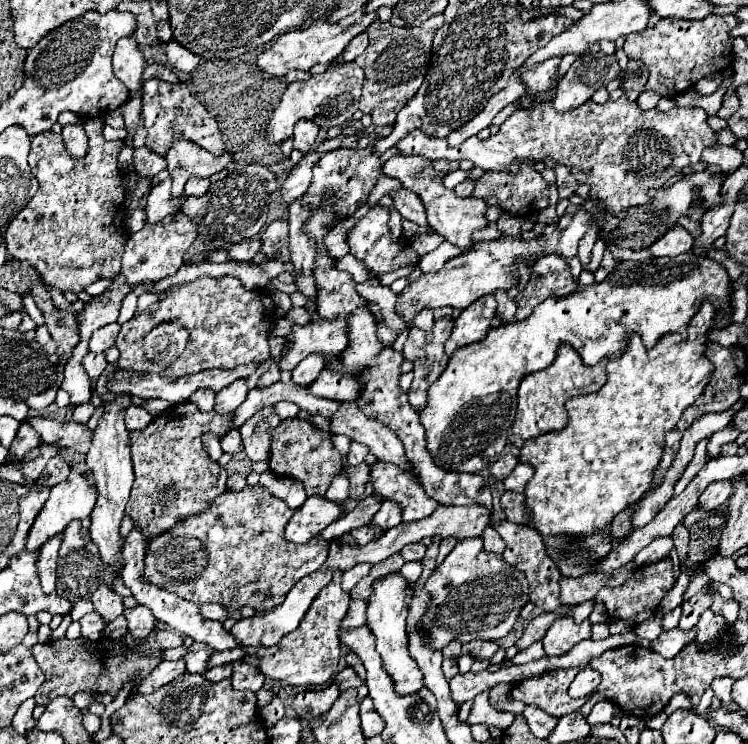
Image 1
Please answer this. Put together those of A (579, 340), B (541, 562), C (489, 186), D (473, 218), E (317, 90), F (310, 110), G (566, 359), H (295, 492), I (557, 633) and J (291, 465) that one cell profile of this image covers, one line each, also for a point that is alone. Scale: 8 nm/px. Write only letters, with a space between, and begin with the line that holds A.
A
B
C
D
E F
G
H
I
J

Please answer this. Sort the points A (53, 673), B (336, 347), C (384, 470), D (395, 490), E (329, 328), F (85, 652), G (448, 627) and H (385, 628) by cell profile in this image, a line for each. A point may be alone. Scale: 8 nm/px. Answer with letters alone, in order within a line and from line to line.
A F
B E
C D
G
H

